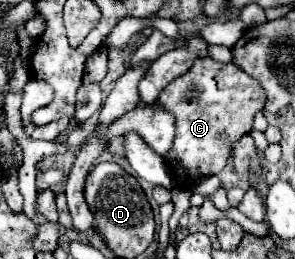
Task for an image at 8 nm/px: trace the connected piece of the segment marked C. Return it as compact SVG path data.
M210 56L200 58L194 66L168 84L156 104L166 108L176 116L176 140L168 156L168 168L174 184L182 188L192 188L202 176L218 174L230 154L232 142L236 138L250 134L252 120L266 104L266 94L262 86L244 74L234 62L218 62Z

